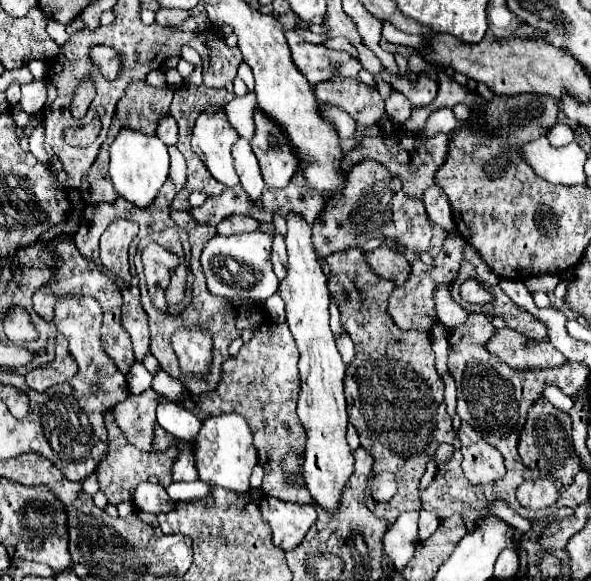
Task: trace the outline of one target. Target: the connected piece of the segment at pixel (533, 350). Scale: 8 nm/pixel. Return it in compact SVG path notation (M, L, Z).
M501 328L491 336L487 342L487 352L503 360L511 368L527 370L527 368L553 368L565 360L561 352L557 352L547 340L533 342L527 340L523 334L511 328Z

